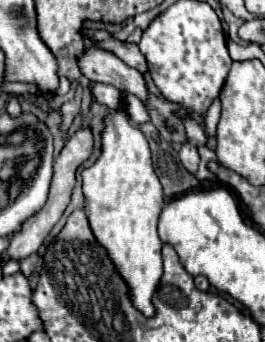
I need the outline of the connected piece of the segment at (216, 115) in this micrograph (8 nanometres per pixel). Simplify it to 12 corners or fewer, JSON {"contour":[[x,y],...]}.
{"contour":[[216,99],[206,111],[204,133],[214,137],[220,119],[220,99]]}

